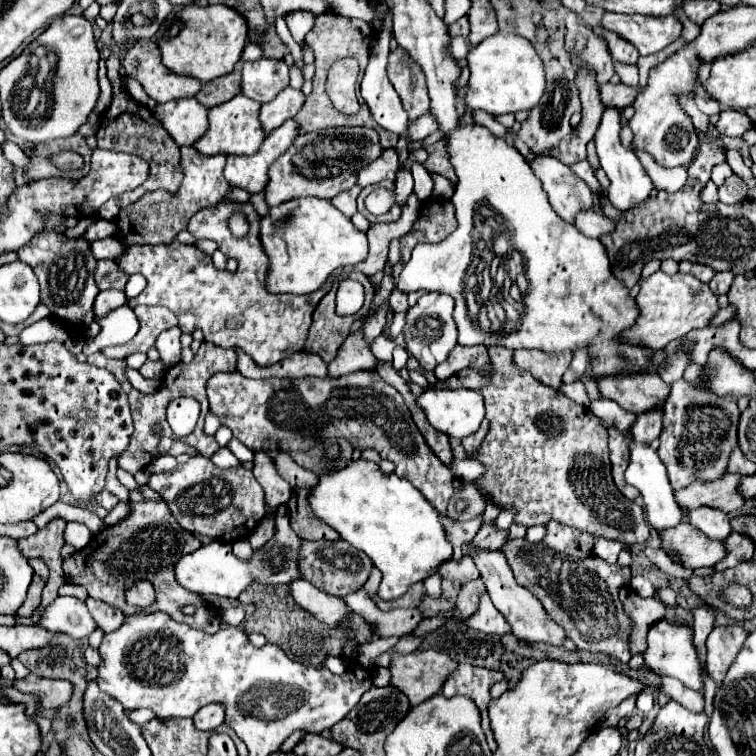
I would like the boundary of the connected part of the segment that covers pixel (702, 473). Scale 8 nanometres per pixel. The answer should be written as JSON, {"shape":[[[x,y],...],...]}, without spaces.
{"shape":[[[684,380],[672,384],[668,402],[664,402],[664,430],[660,434],[658,454],[668,468],[674,490],[688,486],[700,478],[722,478],[728,458],[738,446],[740,410],[736,398],[720,398],[706,386],[690,386]]]}

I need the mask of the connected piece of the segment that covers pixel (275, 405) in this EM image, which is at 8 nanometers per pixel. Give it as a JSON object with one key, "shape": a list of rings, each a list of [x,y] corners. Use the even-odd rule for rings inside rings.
{"shape":[[[364,370],[356,374],[348,374],[342,378],[302,378],[302,380],[290,380],[290,378],[264,378],[264,380],[252,380],[244,378],[240,372],[232,374],[214,374],[208,380],[206,386],[210,410],[218,414],[220,422],[228,426],[234,432],[234,438],[238,438],[246,448],[254,452],[308,452],[314,448],[316,442],[326,438],[346,438],[354,450],[376,450],[382,458],[388,458],[398,468],[394,470],[396,476],[410,480],[426,498],[428,502],[444,516],[448,516],[448,500],[454,492],[462,490],[462,480],[456,478],[438,458],[428,450],[428,444],[424,442],[424,436],[416,428],[410,410],[402,398],[402,394],[386,384],[376,370]]]}

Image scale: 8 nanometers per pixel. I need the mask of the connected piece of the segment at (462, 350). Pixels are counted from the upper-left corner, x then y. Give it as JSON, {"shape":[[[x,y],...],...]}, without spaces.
{"shape":[[[456,344],[446,362],[436,366],[434,372],[439,380],[445,380],[464,368],[478,368],[484,376],[492,374],[492,365],[489,364],[486,346],[460,346]]]}

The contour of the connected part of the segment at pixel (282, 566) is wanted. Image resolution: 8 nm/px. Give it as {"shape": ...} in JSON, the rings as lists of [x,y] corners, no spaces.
{"shape":[[[282,506],[276,516],[276,534],[258,550],[254,550],[252,558],[240,560],[232,554],[230,544],[226,542],[210,542],[202,548],[198,548],[192,554],[186,554],[178,560],[176,564],[176,580],[184,588],[206,594],[206,596],[222,596],[222,598],[238,598],[252,582],[258,582],[262,586],[280,586],[280,584],[290,584],[292,580],[300,578],[300,536],[294,534],[290,528],[290,518],[288,510]]]}

